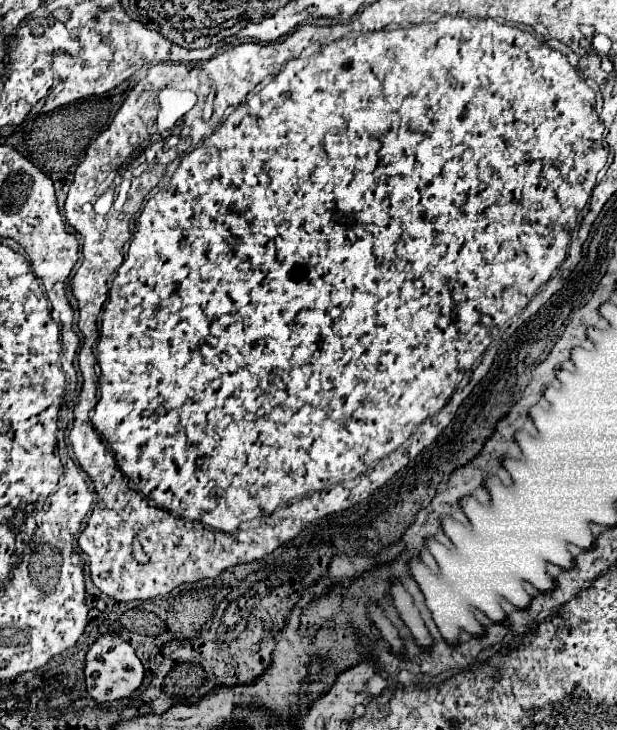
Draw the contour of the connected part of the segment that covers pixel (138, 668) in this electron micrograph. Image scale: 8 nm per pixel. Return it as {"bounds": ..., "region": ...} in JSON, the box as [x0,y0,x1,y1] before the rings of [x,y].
{"bounds":[85,635,145,703],"region":[[[103,635],[95,641],[85,657],[85,681],[89,695],[97,703],[107,703],[115,699],[125,699],[133,691],[137,691],[145,681],[145,669],[127,641],[123,641],[119,635]]]}

